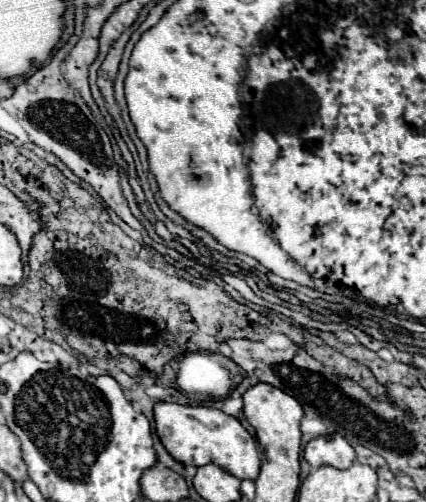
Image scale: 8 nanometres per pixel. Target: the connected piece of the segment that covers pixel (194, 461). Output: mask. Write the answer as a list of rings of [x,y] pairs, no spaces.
[[[157,403],[153,411],[155,429],[161,443],[183,465],[199,467],[215,463],[239,479],[257,479],[261,471],[261,449],[257,439],[241,425],[237,417],[231,417],[215,407],[179,403]]]

